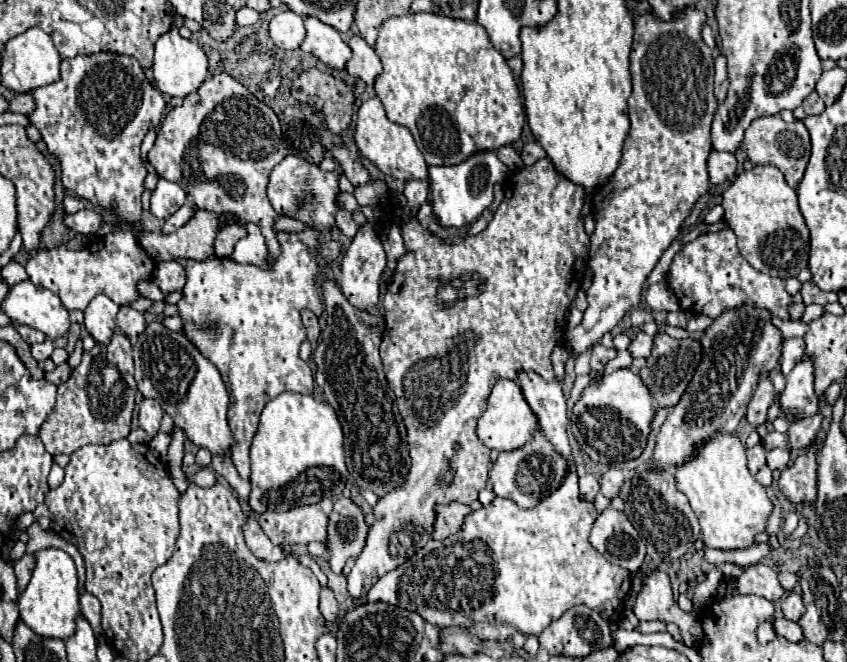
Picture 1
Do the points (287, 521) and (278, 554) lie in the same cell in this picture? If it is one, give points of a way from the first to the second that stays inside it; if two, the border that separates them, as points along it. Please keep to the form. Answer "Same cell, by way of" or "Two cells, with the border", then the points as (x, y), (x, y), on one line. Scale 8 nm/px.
Two cells, with the border (258, 516), (257, 519), (264, 534), (276, 546), (288, 547)

